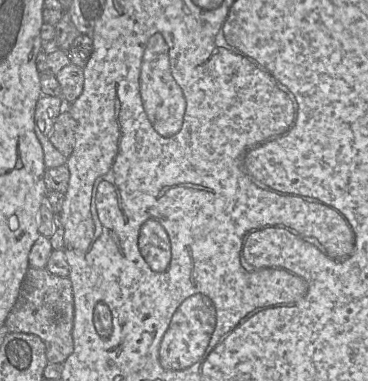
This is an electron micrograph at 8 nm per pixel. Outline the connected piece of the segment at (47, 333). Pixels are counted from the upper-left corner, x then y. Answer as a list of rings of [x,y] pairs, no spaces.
[[[29,267],[21,283],[17,300],[9,312],[5,326],[9,333],[35,334],[45,344],[49,363],[61,363],[73,352],[74,300],[68,277],[59,277],[46,268]]]

